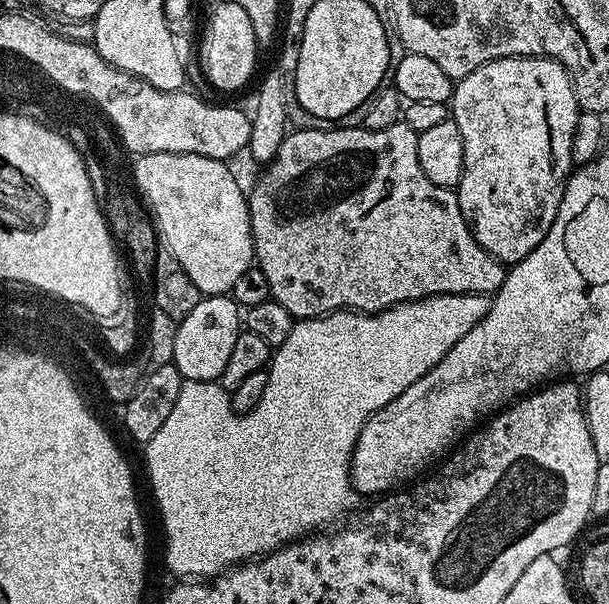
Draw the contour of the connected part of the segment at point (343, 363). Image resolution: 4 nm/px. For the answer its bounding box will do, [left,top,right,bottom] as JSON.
[144,293,492,579]

